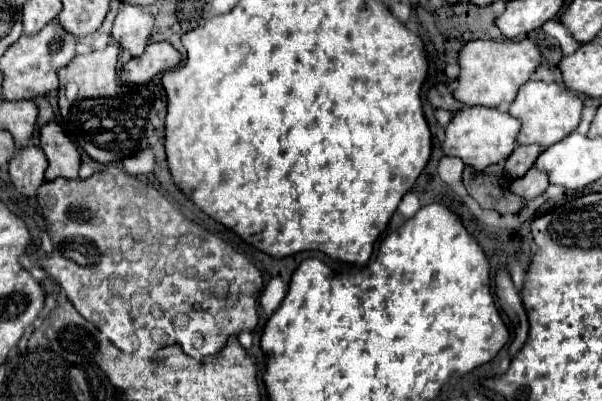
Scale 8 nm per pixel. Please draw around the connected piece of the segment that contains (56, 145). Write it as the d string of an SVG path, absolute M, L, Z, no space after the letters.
M46 122L44 126L40 126L40 148L48 158L46 180L54 180L58 176L78 176L80 152L56 122Z

